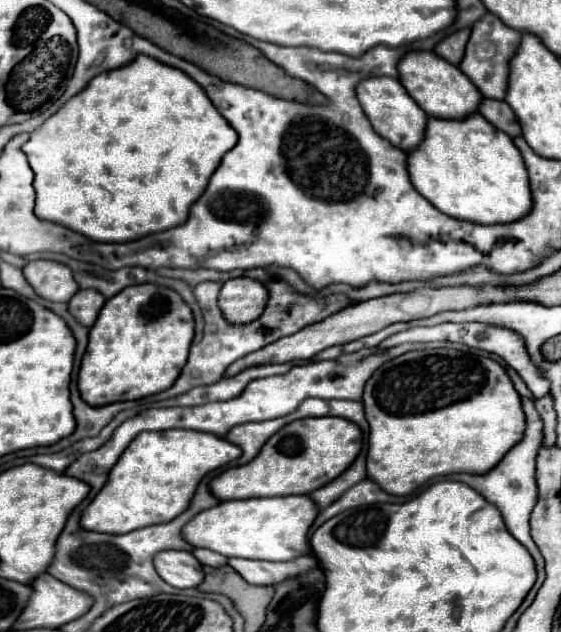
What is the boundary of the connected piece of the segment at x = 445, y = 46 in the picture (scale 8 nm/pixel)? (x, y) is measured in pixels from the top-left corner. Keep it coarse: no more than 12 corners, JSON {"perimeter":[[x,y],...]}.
{"perimeter":[[469,28],[447,36],[435,54],[459,66],[465,56]]}

